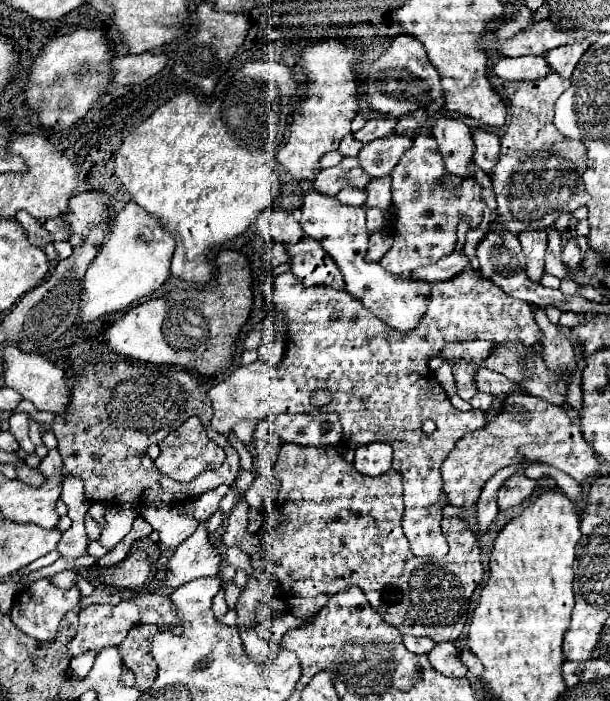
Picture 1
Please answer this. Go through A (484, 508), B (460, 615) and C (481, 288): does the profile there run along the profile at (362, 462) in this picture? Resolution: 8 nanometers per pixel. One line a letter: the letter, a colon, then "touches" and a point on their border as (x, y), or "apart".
A: apart
B: touches (368, 475)
C: touches (385, 442)

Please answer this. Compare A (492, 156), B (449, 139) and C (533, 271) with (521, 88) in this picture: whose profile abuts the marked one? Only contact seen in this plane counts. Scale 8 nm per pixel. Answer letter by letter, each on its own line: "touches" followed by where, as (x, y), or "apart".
A: touches (499, 155)
B: apart
C: touches (532, 230)

